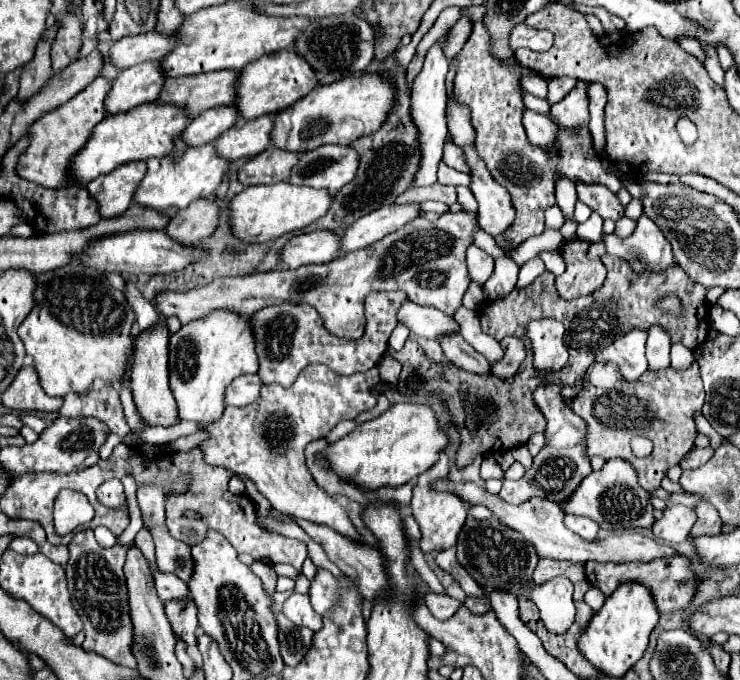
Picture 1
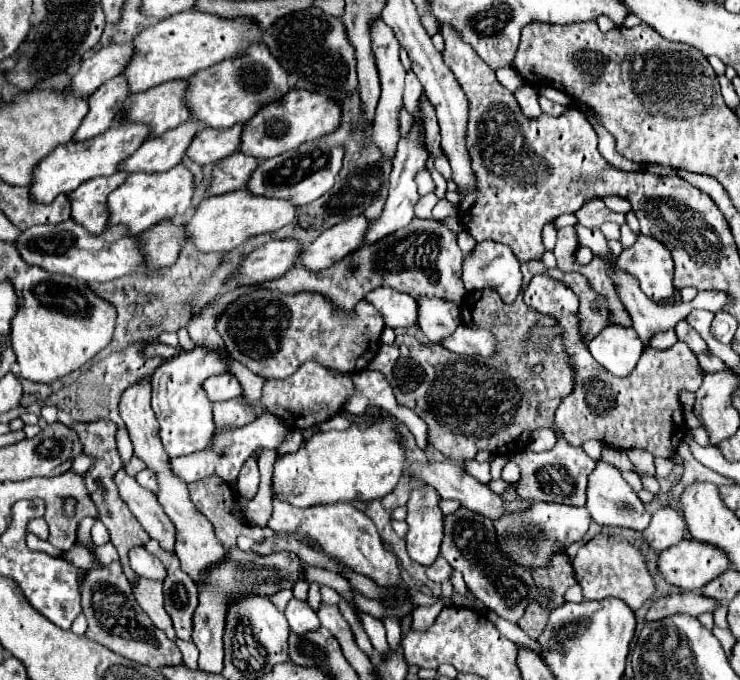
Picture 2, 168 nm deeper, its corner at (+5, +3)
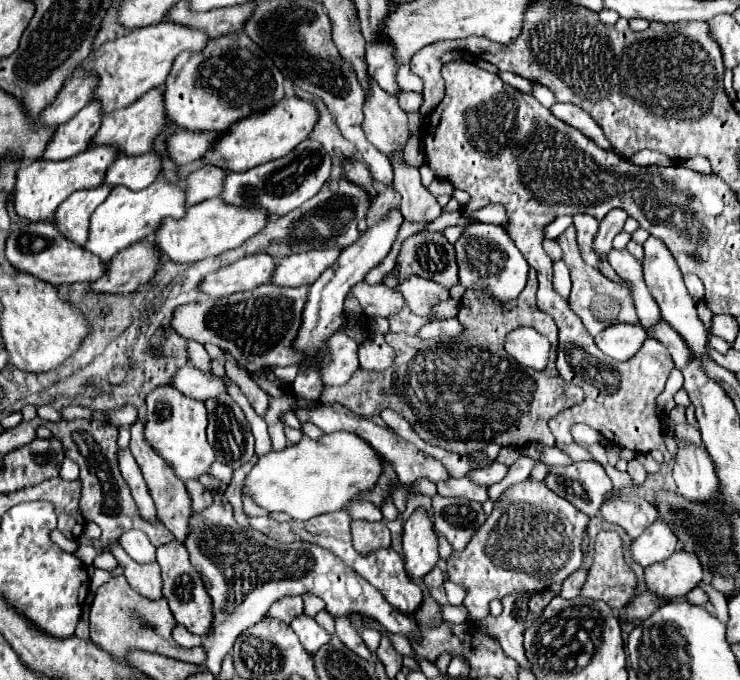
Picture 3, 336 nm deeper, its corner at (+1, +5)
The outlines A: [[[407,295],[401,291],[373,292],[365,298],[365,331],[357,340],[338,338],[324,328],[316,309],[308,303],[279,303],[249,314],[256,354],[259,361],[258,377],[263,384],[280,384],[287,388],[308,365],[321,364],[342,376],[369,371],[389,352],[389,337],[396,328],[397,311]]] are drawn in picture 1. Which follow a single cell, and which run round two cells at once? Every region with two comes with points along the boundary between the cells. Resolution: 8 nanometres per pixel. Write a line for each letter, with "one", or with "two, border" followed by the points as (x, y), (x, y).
A: one

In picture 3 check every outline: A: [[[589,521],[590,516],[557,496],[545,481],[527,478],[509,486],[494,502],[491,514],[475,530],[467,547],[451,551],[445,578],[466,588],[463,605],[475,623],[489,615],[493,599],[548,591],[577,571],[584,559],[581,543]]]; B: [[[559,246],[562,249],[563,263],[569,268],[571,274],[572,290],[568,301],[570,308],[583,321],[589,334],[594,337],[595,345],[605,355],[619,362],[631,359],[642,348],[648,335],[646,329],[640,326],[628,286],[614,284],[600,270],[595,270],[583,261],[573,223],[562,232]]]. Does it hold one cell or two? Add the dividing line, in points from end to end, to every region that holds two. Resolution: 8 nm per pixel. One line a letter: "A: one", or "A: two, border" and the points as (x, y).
A: one
B: two, border (639, 323), (615, 322), (604, 327), (593, 336)

